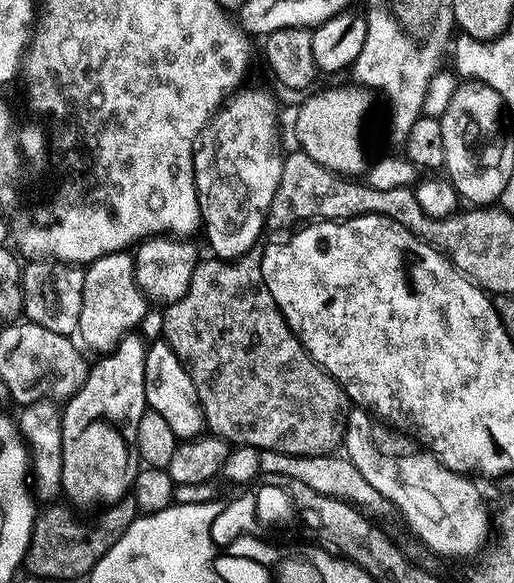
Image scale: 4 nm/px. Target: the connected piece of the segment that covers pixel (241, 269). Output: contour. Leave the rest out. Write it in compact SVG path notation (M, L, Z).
M257 247L246 251L241 257L235 259L211 259L201 260L196 266L194 275L190 279L190 287L186 287L186 295L175 301L173 305L163 310L163 340L178 355L182 367L190 375L194 387L198 391L200 406L204 412L204 424L215 436L227 441L229 446L248 446L256 450L273 449L278 452L286 452L292 456L326 456L335 454L344 443L344 429L348 426L348 411L350 402L344 393L344 388L335 381L330 374L324 372L317 365L315 359L304 349L300 338L292 332L292 328L286 323L286 319L280 314L280 308L274 303L274 299L264 288L262 279L262 255L263 248Z

